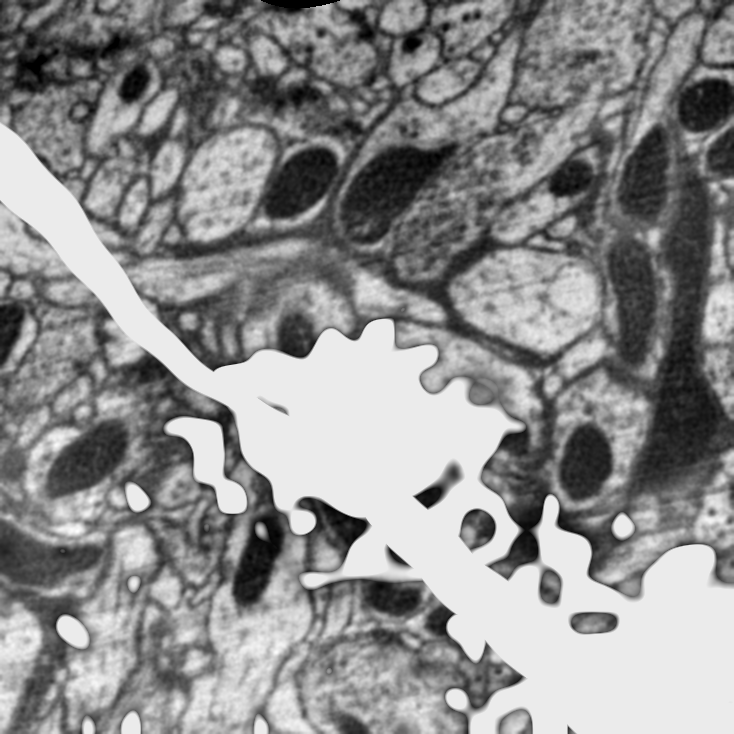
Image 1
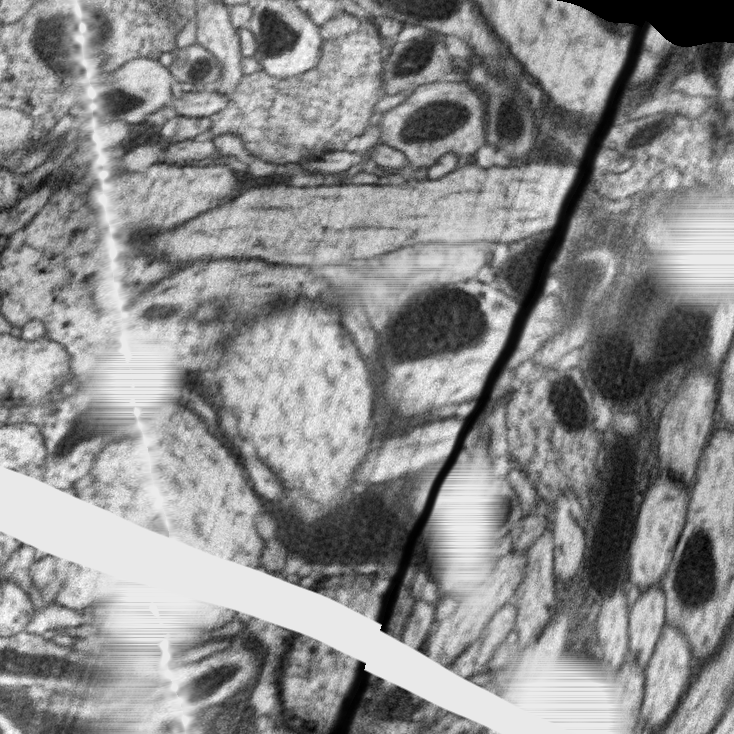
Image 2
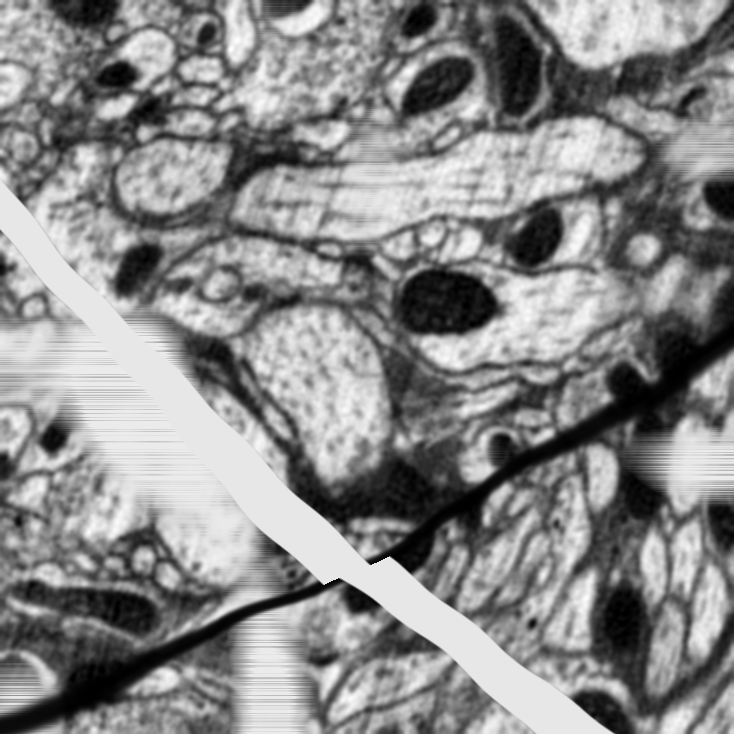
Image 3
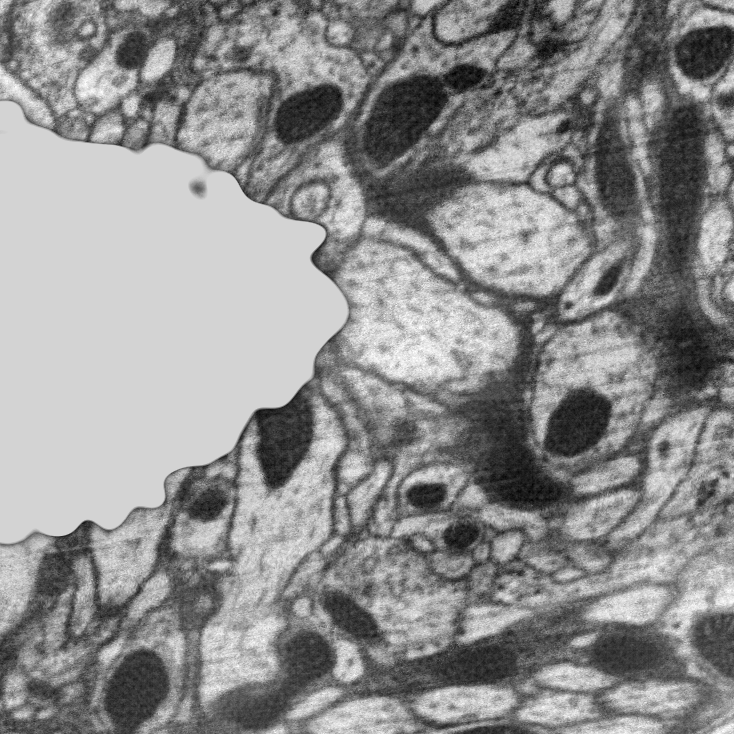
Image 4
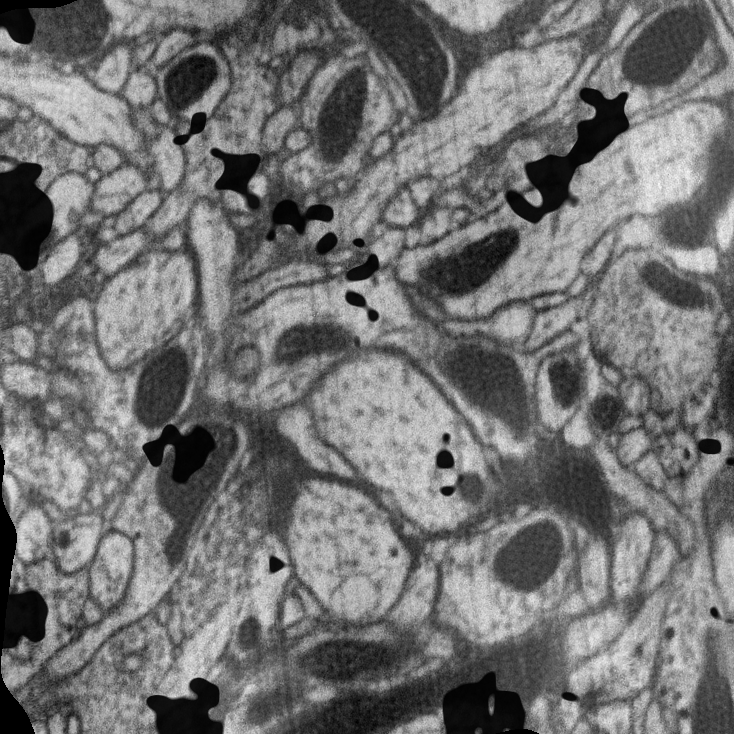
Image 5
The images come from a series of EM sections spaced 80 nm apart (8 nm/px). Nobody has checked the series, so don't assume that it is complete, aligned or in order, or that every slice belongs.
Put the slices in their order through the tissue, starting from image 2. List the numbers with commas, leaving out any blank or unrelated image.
2, 3, 4, 5, 1

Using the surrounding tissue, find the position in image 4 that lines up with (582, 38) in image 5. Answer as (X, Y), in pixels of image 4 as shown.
(99, 619)

